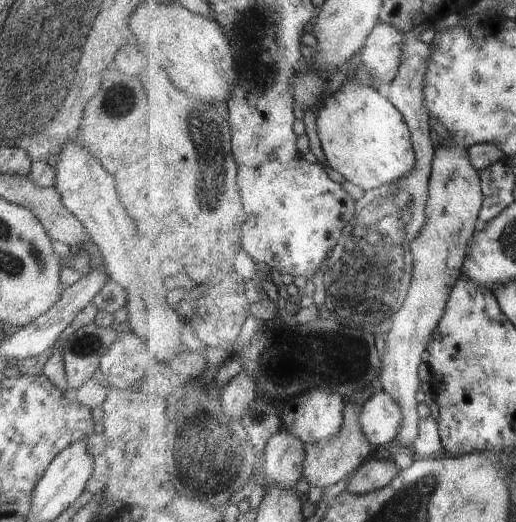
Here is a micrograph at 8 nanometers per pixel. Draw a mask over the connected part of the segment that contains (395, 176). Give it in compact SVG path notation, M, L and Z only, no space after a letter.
M345 82L319 107L318 135L333 169L365 193L398 182L418 165L410 124L406 116L377 87Z

